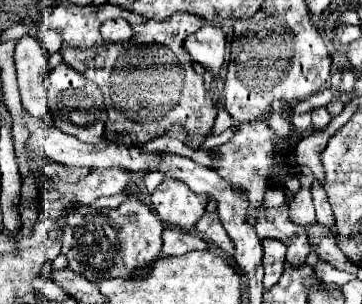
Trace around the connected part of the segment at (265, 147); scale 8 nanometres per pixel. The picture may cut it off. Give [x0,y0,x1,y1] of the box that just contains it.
[214,121,284,223]

